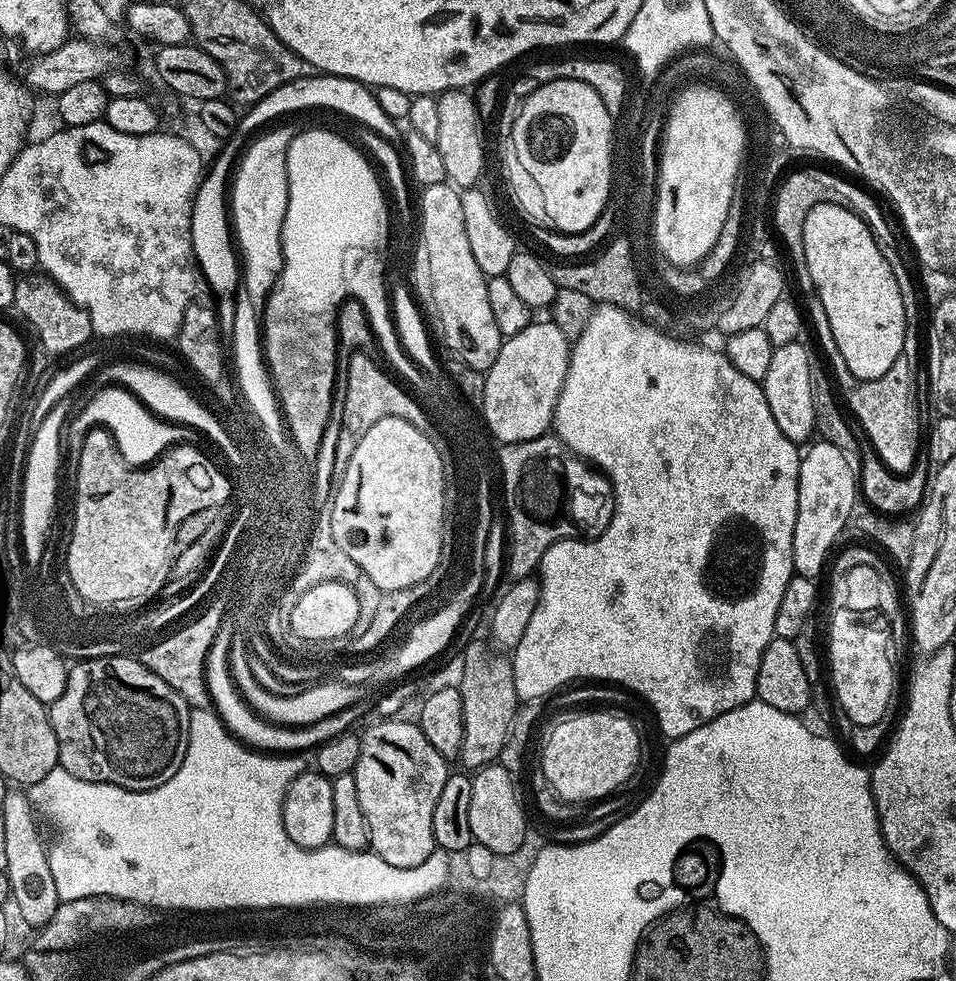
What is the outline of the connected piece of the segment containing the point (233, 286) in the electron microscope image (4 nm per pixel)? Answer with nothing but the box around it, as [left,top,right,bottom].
[192,74,398,333]

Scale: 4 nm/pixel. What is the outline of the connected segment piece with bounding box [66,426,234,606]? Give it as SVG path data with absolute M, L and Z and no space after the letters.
M93 426L88 436L87 445L78 449L78 456L80 461L76 464L76 521L72 524L72 541L68 544L68 561L66 561L66 568L68 568L72 575L79 581L80 590L84 595L90 597L90 602L94 604L106 603L109 606L126 606L126 596L130 596L130 606L139 605L142 602L142 594L140 599L134 594L142 592L138 588L144 586L144 566L156 566L162 562L166 548L177 547L176 543L172 540L173 529L176 524L183 520L189 512L195 512L197 515L207 513L207 508L216 508L219 504L224 504L228 500L228 495L233 495L233 487L230 483L229 477L219 472L202 453L199 452L199 447L190 444L177 444L174 448L170 449L168 453L163 454L162 458L158 458L152 464L147 466L131 469L126 466L122 456L116 456L116 448L112 448L112 443L115 439L112 437L108 429L103 426Z

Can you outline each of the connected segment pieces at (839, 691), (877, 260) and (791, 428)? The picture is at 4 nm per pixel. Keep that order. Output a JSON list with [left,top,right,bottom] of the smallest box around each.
[[826,606,896,726],[802,204,908,379],[762,342,816,446]]

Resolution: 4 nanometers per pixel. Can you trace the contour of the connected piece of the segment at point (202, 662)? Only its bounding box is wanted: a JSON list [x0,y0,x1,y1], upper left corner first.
[138,607,223,709]

